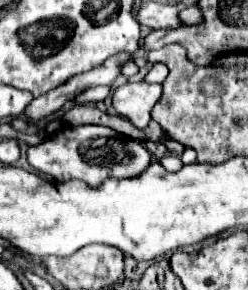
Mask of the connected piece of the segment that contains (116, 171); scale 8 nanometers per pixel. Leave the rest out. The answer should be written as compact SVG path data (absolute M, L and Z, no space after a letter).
M63 124L61 130L51 134L45 142L37 146L29 146L27 160L35 170L49 174L57 182L79 178L89 186L97 188L105 180L105 176L129 178L133 174L141 174L141 170L145 170L145 166L151 164L151 154L139 142L111 128L93 126L93 124L83 124L73 128Z

